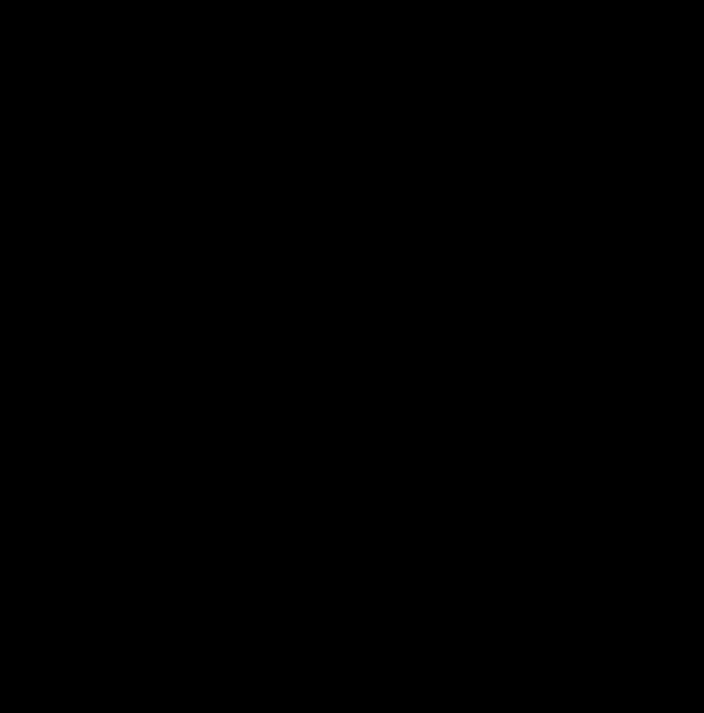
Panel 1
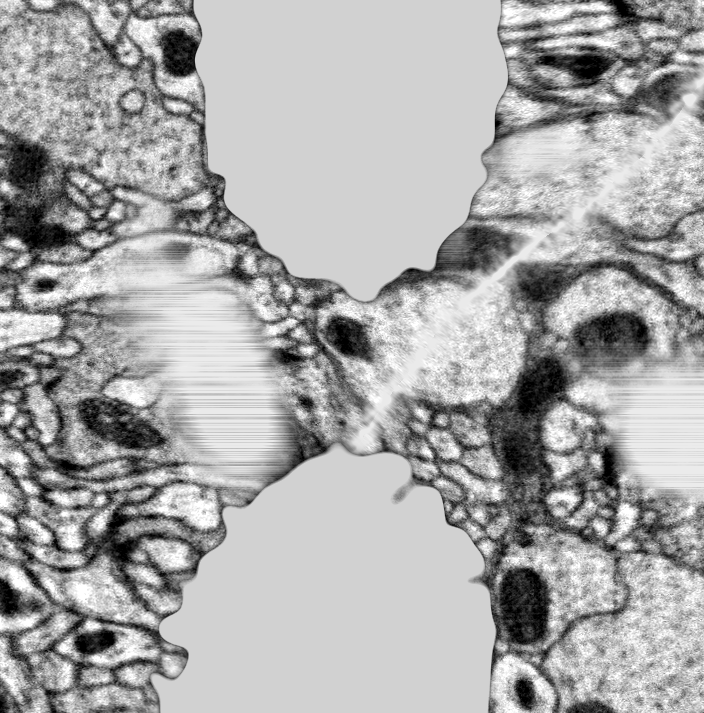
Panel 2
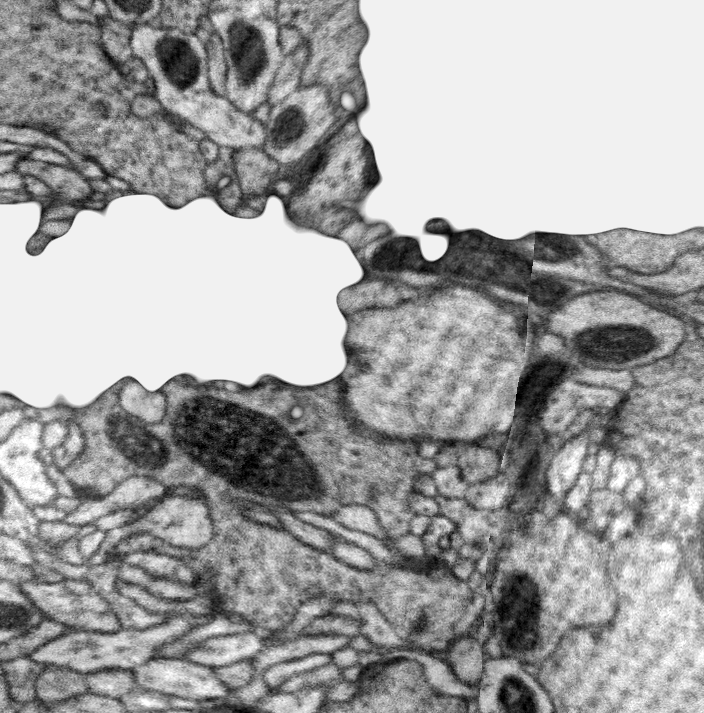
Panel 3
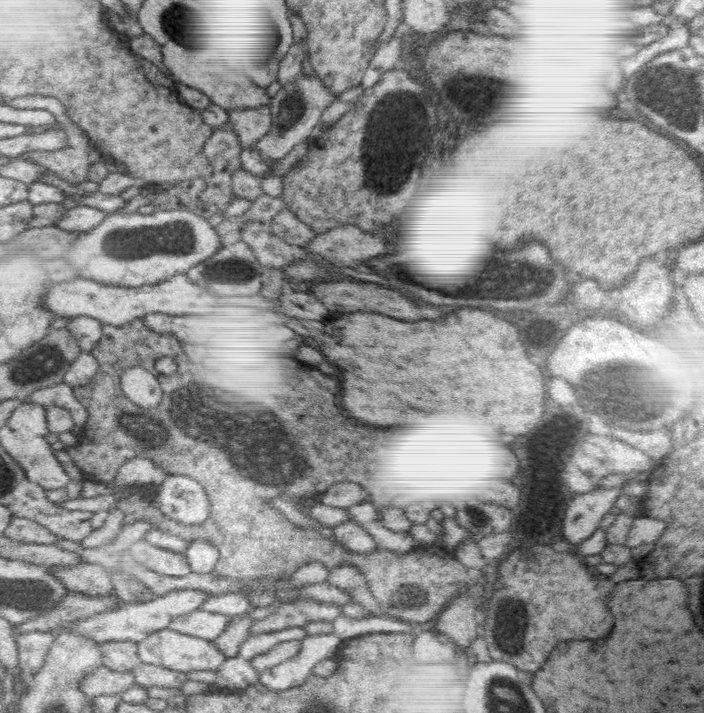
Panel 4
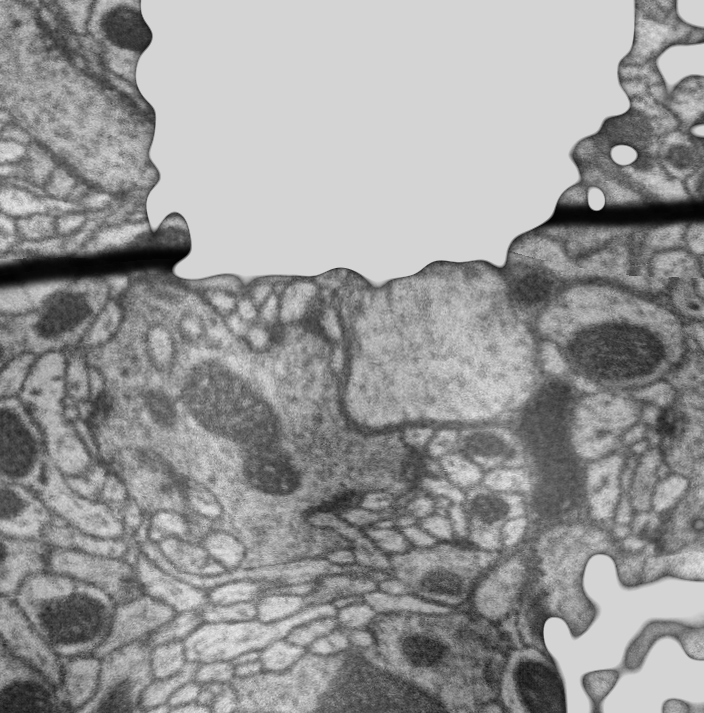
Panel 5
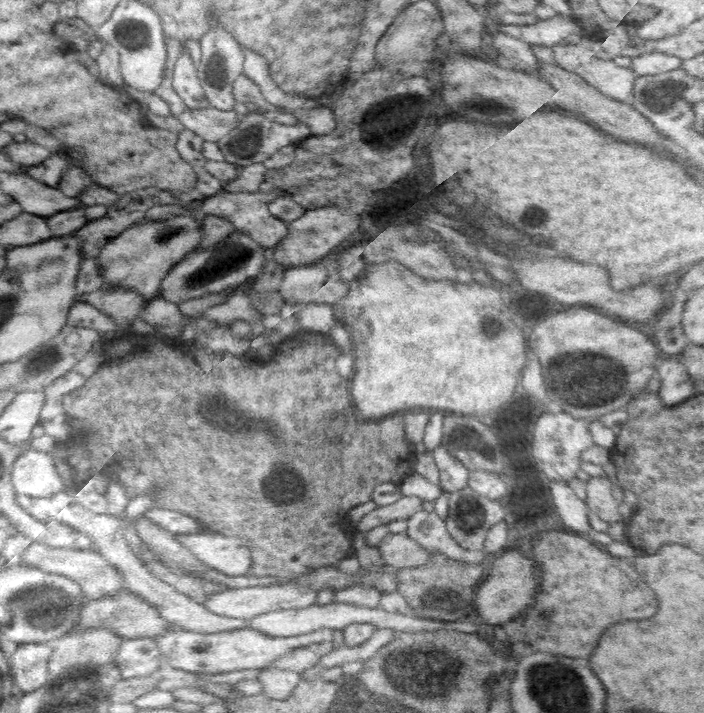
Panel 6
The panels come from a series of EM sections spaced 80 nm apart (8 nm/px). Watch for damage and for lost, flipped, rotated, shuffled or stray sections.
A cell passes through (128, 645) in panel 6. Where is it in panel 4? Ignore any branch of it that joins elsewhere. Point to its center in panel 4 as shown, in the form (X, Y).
(121, 655)

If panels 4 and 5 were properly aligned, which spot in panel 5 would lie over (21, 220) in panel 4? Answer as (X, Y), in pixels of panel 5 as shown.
(1, 235)

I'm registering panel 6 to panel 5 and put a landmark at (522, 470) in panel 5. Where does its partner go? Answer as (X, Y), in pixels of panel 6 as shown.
(498, 470)

